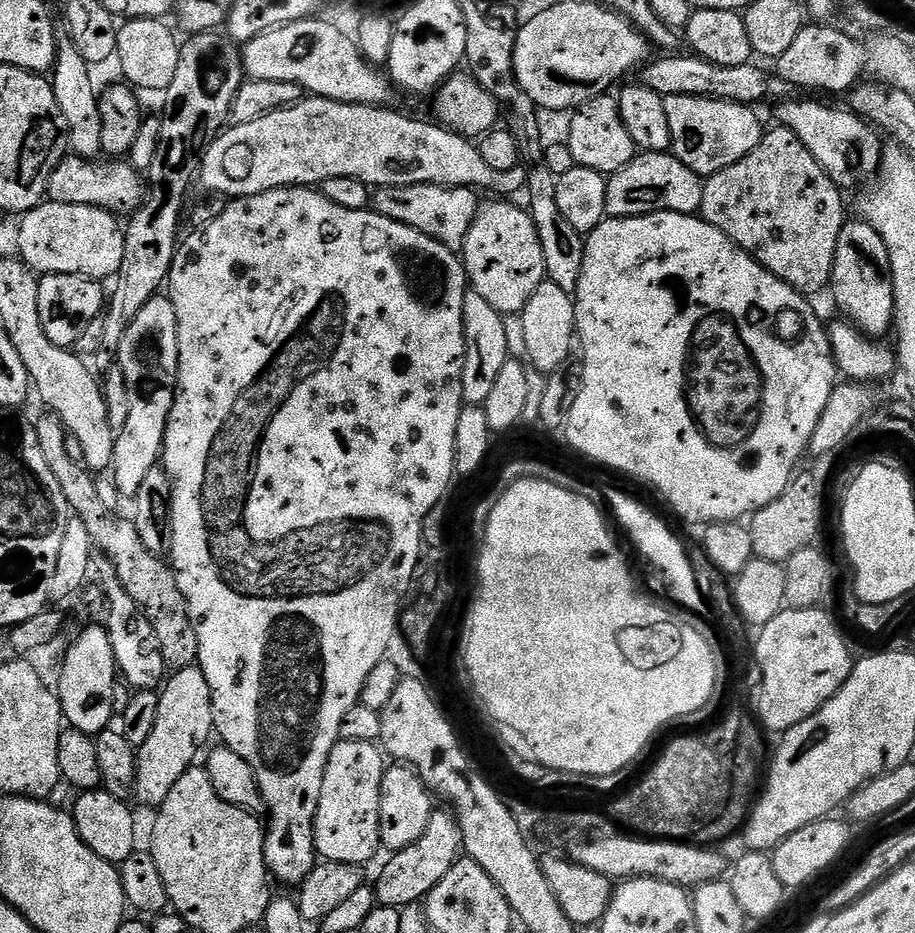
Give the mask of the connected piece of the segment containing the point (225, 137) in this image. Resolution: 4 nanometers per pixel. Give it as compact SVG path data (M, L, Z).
M309 95L294 106L274 110L254 122L232 124L216 137L206 150L200 164L199 183L204 183L208 194L220 198L253 196L275 188L293 186L320 186L330 178L358 178L364 184L386 186L414 186L438 184L444 188L488 188L494 196L512 198L527 189L529 167L519 164L510 170L495 170L482 158L479 147L467 137L439 123L427 124L424 120L411 120L400 112L391 112L388 106L375 104L343 104L324 96Z

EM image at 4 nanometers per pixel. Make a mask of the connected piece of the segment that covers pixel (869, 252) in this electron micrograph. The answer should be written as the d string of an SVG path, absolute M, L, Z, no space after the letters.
M859 218L845 219L842 234L838 234L838 250L834 250L834 270L830 281L830 293L840 307L839 314L860 333L869 338L884 338L891 333L896 319L894 282L890 254L882 234L874 226Z

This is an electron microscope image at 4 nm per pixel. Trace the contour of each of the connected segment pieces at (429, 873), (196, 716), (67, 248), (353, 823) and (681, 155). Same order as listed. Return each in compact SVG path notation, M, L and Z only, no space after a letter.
M433 811L430 826L426 826L426 834L422 834L414 846L406 846L406 850L391 857L392 861L385 866L380 881L374 884L377 904L401 910L419 905L459 859L463 849L461 830L455 816L449 811L443 811Z
M198 666L175 669L163 681L158 695L160 701L154 730L136 753L134 785L134 798L136 796L138 803L151 810L159 809L160 804L166 802L166 794L170 794L178 778L197 763L196 755L205 751L204 743L214 736L210 682L206 682L206 674L202 674Z
M48 200L19 217L19 259L37 274L70 274L107 281L107 276L119 273L124 257L125 229L116 220L105 208Z
M341 740L334 746L334 750L330 750L330 758L326 762L326 774L322 778L322 798L318 798L318 810L314 818L314 842L317 857L321 861L329 860L364 866L367 865L367 860L375 858L376 851L381 851L378 802L385 767L385 753L376 744Z
M665 96L666 115L669 118L670 134L672 135L672 155L678 157L694 174L707 178L734 166L734 162L742 162L754 146L764 137L765 125L760 125L756 117L757 109L746 104L735 104L729 100L711 100L705 96Z

